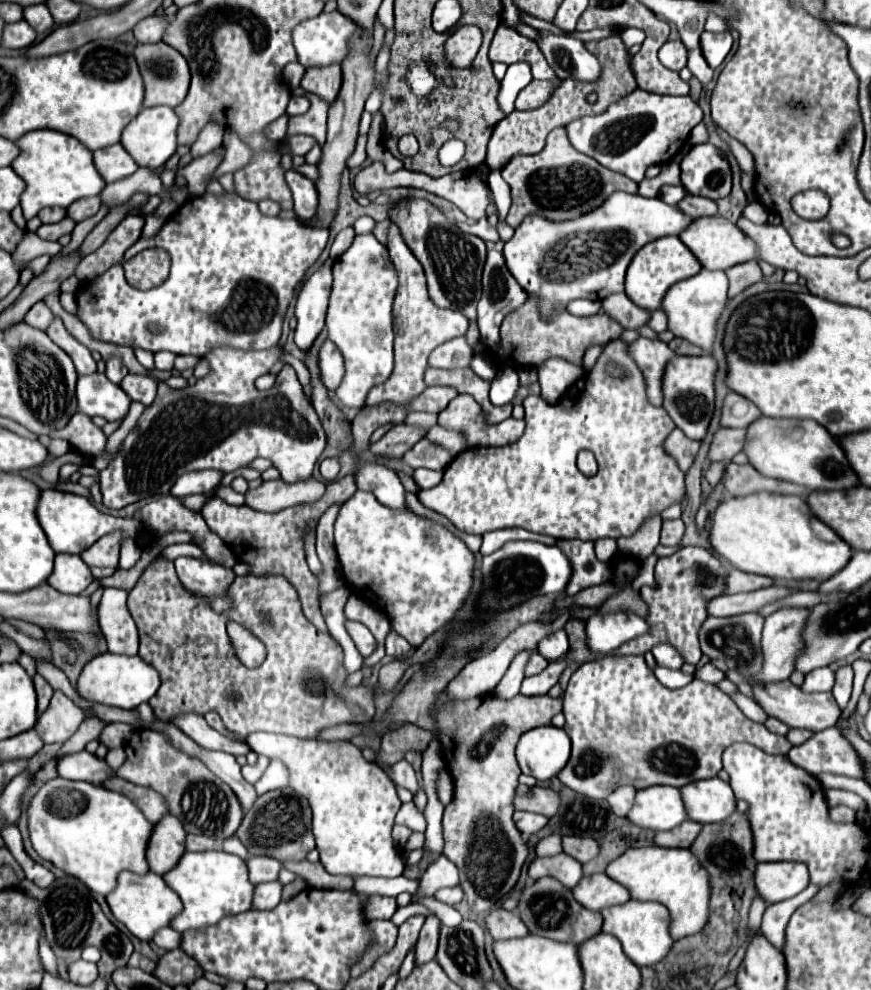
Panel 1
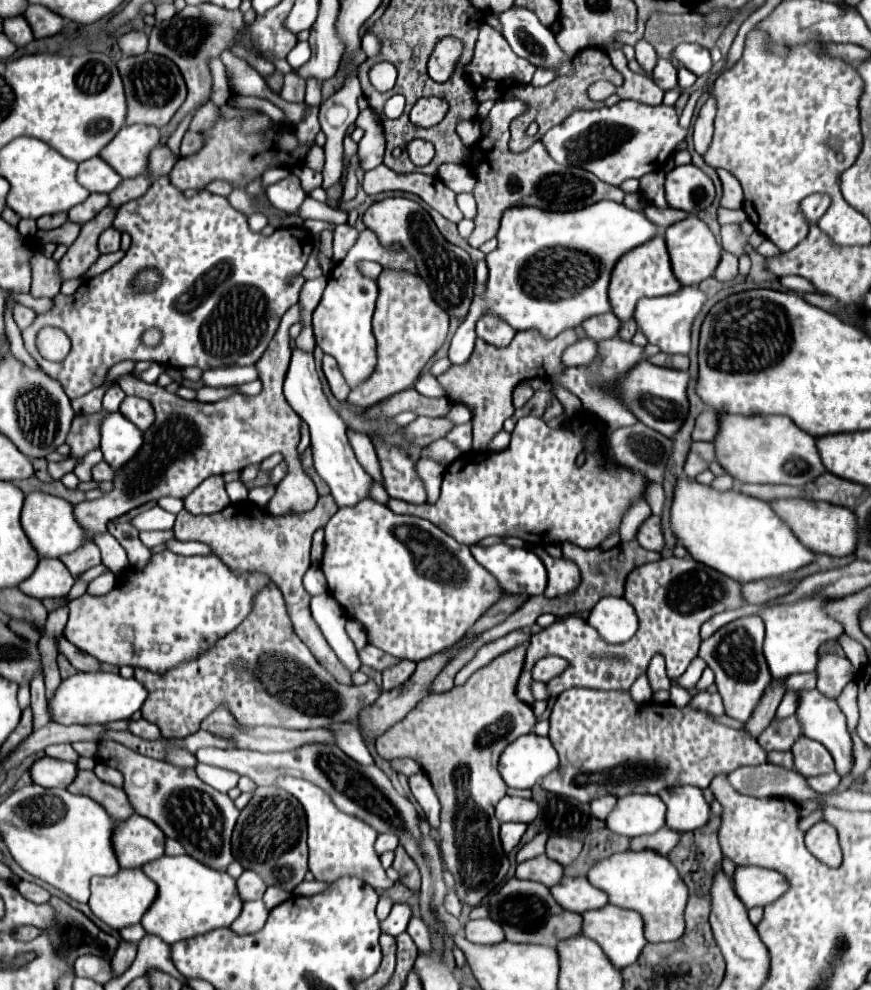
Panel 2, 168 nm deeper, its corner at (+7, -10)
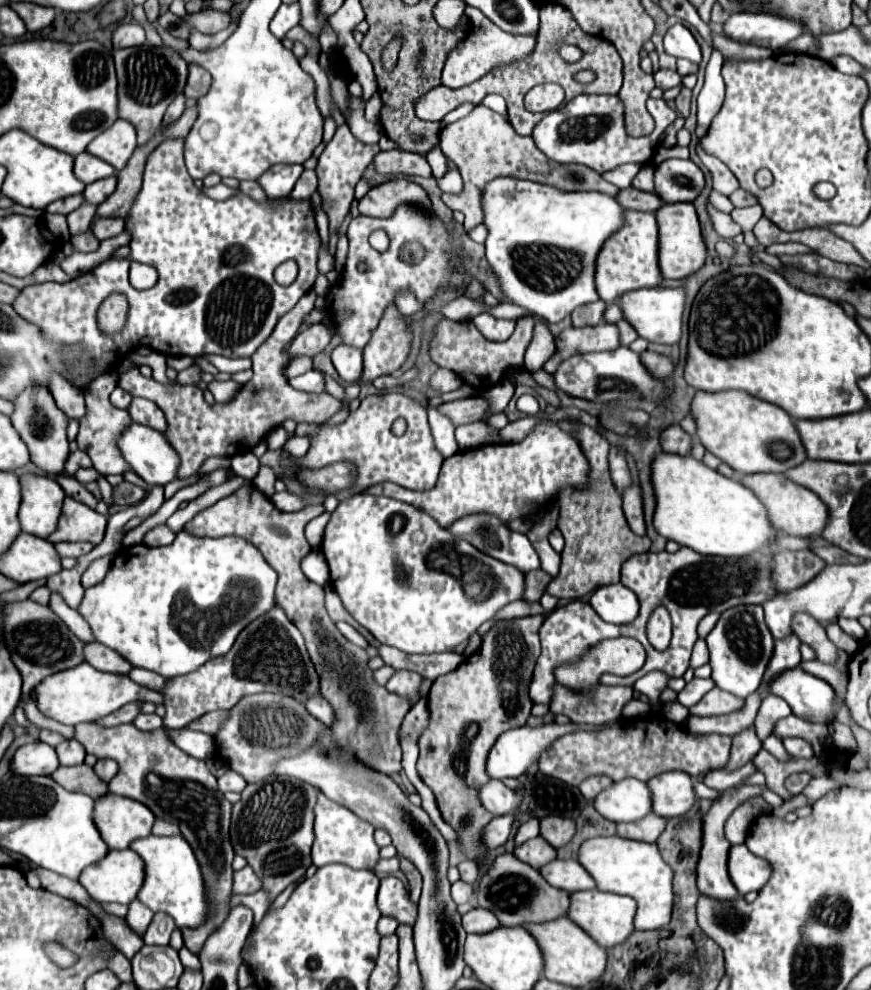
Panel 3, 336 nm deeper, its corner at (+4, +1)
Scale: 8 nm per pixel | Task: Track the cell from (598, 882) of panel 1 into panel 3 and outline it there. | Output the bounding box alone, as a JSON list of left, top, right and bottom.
[539,861,595,893]

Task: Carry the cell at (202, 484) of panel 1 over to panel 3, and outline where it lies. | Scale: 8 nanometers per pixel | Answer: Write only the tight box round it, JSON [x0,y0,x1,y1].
[231,451,259,481]

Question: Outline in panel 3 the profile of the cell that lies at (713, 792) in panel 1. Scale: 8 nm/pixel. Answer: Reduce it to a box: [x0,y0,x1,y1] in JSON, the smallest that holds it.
[647,773,695,817]

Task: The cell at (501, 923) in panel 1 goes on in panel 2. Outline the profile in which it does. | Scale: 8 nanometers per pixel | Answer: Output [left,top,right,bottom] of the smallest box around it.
[466,918,504,944]

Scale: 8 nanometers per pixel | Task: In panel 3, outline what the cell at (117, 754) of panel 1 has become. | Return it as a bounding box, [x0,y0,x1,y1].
[93,759,117,783]

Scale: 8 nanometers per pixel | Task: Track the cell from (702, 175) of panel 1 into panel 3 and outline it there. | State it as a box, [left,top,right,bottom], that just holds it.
[655,159,703,203]

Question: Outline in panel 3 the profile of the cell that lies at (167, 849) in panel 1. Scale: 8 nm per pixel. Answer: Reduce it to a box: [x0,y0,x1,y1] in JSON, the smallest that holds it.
[93,795,155,849]

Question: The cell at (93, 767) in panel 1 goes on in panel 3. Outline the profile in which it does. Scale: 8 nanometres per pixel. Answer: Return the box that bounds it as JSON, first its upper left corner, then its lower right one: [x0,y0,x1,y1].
[11,741,59,777]

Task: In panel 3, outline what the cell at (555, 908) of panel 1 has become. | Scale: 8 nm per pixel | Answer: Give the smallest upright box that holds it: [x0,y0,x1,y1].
[477,853,569,927]

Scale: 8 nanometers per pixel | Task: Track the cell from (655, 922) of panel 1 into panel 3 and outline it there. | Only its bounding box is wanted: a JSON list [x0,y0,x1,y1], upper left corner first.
[567,889,637,947]

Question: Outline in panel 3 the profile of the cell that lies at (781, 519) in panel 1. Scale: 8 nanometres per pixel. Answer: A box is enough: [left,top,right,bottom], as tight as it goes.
[651,453,777,557]

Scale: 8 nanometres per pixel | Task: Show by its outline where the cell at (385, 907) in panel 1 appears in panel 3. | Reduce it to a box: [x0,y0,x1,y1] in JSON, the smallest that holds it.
[377,875,417,925]

